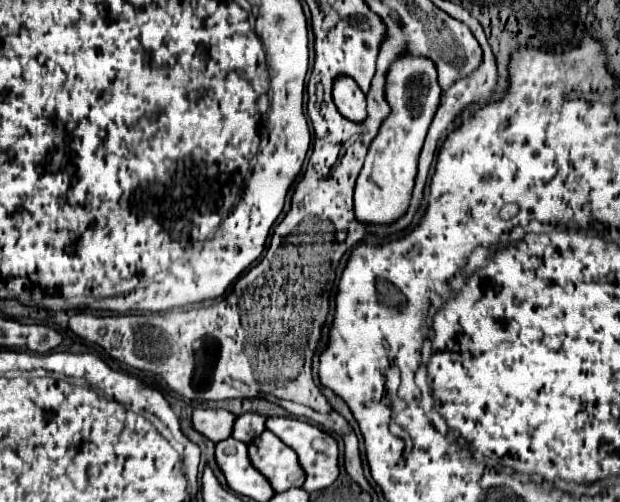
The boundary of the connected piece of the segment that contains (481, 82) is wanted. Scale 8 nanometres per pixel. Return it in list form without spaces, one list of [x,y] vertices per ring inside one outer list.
[[[472,18],[472,22],[468,22],[468,26],[470,26],[472,34],[476,36],[476,40],[480,42],[480,46],[482,46],[482,50],[484,50],[484,62],[482,62],[482,66],[480,66],[470,78],[466,78],[466,80],[458,80],[458,82],[448,90],[448,94],[446,94],[442,106],[438,108],[438,112],[436,112],[436,116],[434,116],[434,120],[432,120],[430,132],[428,132],[428,136],[426,136],[424,148],[422,148],[422,154],[420,154],[420,166],[418,166],[418,176],[416,176],[416,188],[414,188],[414,194],[412,194],[410,208],[408,208],[408,212],[396,222],[396,224],[400,224],[400,226],[398,226],[398,228],[400,228],[400,234],[412,224],[412,218],[414,218],[414,214],[416,214],[418,208],[420,208],[420,202],[422,202],[422,196],[424,196],[426,178],[428,178],[430,164],[432,164],[432,160],[434,160],[438,142],[442,140],[444,134],[448,134],[448,132],[452,130],[452,122],[454,122],[456,118],[460,118],[460,114],[462,114],[462,110],[464,110],[466,106],[472,106],[472,104],[476,104],[476,102],[482,104],[482,100],[488,100],[488,98],[494,94],[494,88],[496,88],[496,84],[498,84],[498,68],[496,68],[496,60],[494,60],[494,54],[492,54],[492,50],[490,50],[490,44],[488,44],[488,40],[486,40],[486,36],[484,36],[484,30],[482,30],[480,22],[478,22],[476,18]]]

